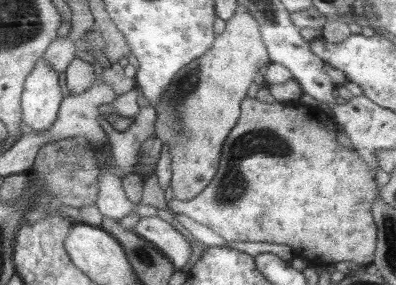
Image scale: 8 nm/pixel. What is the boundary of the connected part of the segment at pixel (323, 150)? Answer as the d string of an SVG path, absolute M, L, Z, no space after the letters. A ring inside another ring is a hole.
M244 98L241 103L240 117L225 139L220 154L221 160L211 182L195 198L182 201L173 197L169 200L168 206L176 214L185 214L197 223L209 227L214 233L217 233L228 242L266 242L287 245L293 249L295 258L300 257L309 265L317 267L344 261L350 261L359 266L369 266L375 260L377 226L372 215L372 206L376 201L376 196L378 196L379 188L370 166L359 156L357 151L350 150L338 143L338 132L338 124L334 117L317 106L295 103L285 104L279 101L270 104L256 98Z

